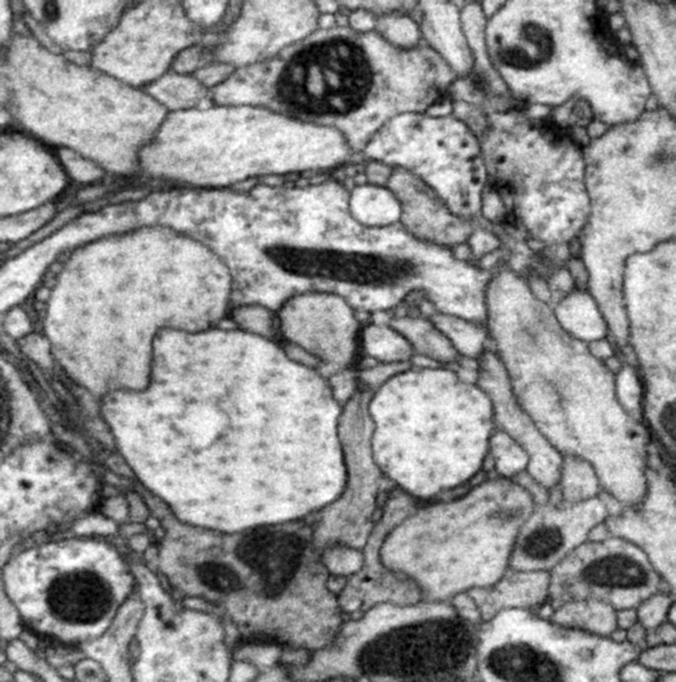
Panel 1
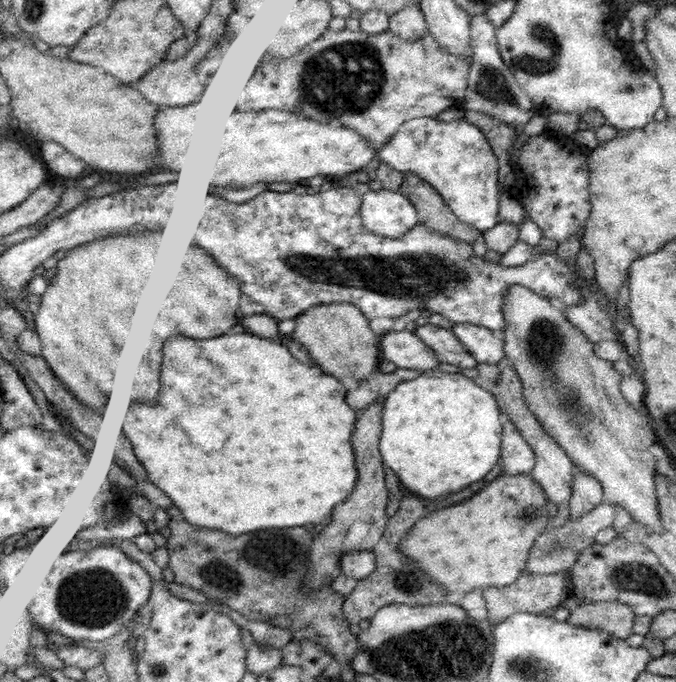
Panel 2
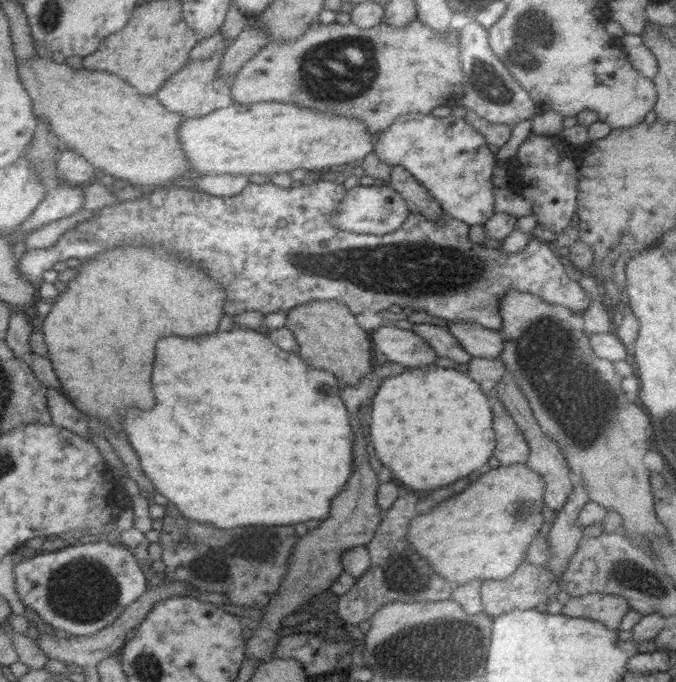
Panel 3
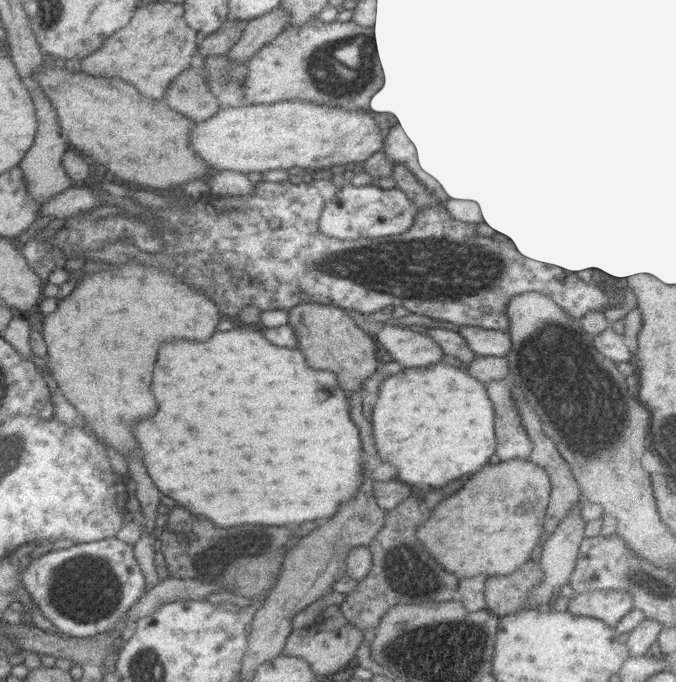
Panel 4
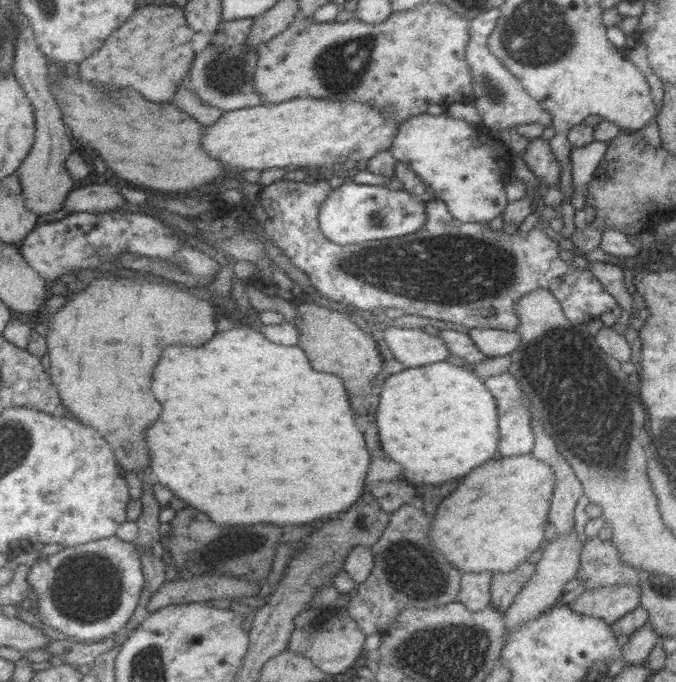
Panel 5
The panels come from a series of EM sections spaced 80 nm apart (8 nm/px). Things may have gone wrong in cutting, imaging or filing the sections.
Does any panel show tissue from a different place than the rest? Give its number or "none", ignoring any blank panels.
none

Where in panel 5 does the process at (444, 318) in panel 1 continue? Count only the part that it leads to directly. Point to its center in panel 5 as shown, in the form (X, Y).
(492, 342)

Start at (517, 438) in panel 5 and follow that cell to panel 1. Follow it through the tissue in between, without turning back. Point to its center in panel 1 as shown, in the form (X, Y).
(509, 459)

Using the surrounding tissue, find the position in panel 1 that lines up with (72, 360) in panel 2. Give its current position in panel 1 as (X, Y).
(80, 364)

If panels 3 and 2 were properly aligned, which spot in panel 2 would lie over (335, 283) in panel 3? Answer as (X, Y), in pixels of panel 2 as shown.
(349, 289)

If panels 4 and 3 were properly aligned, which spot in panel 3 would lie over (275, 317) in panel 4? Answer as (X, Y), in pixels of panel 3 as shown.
(275, 317)

